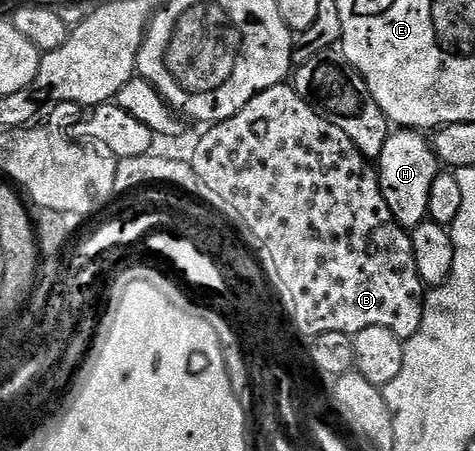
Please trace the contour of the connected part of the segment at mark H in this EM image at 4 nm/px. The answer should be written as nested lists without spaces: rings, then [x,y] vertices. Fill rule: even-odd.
[[[395,130],[385,142],[377,161],[377,171],[381,182],[381,194],[389,202],[393,218],[402,228],[408,230],[417,227],[422,220],[428,219],[429,194],[433,190],[433,178],[441,171],[439,160],[430,139],[427,140],[419,130]]]

